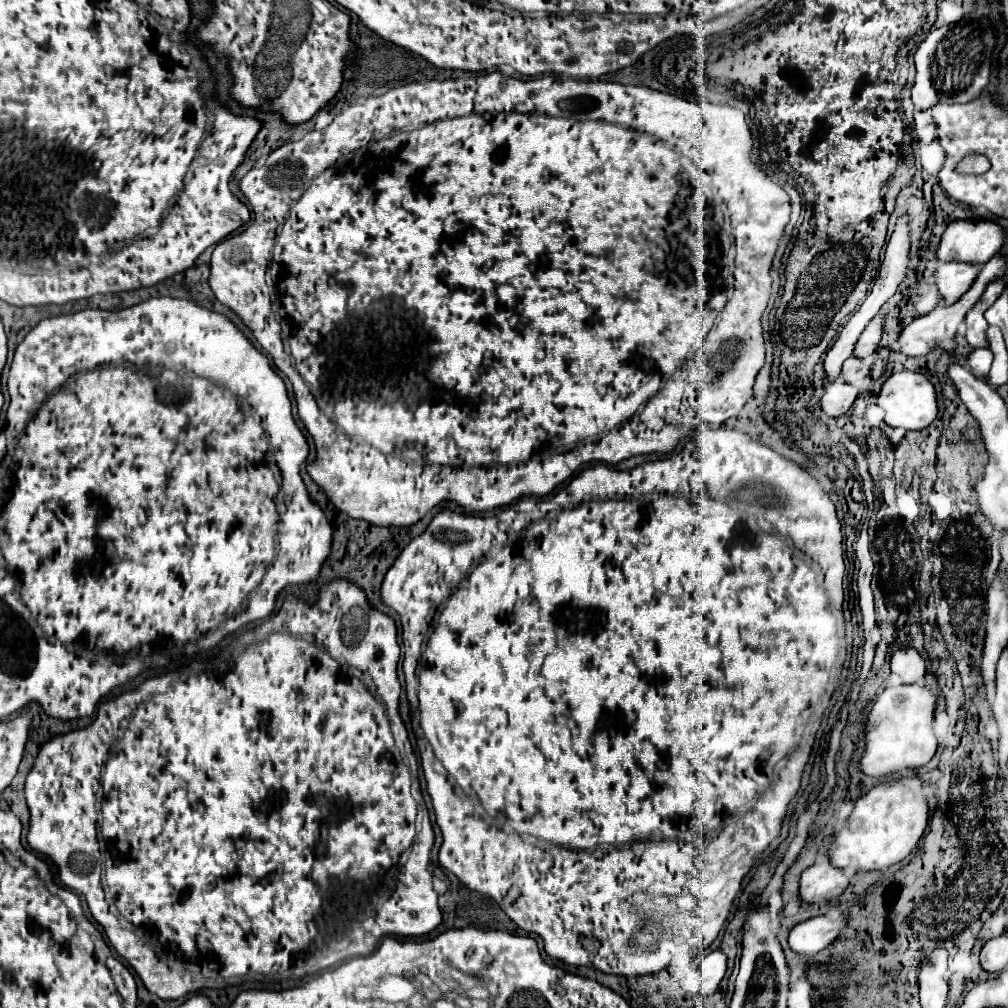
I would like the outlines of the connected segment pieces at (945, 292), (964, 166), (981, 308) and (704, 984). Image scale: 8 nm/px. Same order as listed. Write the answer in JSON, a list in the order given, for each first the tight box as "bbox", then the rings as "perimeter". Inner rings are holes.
[{"bbox":[934,262,980,306],"perimeter":[[[946,262],[938,266],[934,272],[934,284],[948,306],[954,304],[972,286],[978,270],[980,266],[966,262]]]},{"bbox":[956,152,988,176],"perimeter":[[[978,152],[966,154],[956,166],[958,174],[976,174],[978,176],[978,174],[984,174],[986,170],[988,170],[988,158]]]},{"bbox":[966,280,1006,348],"perimeter":[[[994,280],[990,286],[986,286],[980,300],[972,306],[972,310],[966,314],[966,340],[972,348],[986,348],[986,328],[988,322],[984,318],[984,312],[994,304],[994,300],[1000,296],[1002,288],[1006,286],[1006,280]]]},{"bbox":[700,950,726,996],"perimeter":[[[714,950],[702,958],[700,964],[700,994],[710,996],[718,990],[720,980],[726,972],[726,956],[720,950]]]}]

